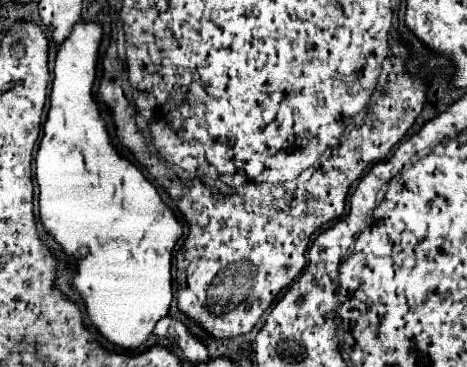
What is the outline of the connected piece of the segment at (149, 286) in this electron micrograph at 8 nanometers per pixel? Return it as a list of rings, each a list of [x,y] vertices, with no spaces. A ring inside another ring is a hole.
[[[79,20],[77,26],[73,26],[73,32],[69,34],[69,40],[65,40],[57,52],[57,62],[55,62],[55,78],[53,78],[53,86],[51,86],[51,108],[43,126],[43,138],[37,150],[37,158],[35,158],[35,176],[37,176],[37,184],[39,184],[39,218],[41,218],[41,226],[43,232],[49,234],[55,244],[59,246],[59,250],[73,262],[75,266],[75,278],[73,278],[73,288],[75,292],[81,296],[85,308],[87,308],[87,316],[91,320],[91,324],[95,326],[95,330],[105,336],[107,342],[111,342],[113,346],[119,346],[123,350],[139,350],[153,334],[155,324],[167,316],[171,300],[173,300],[173,290],[171,290],[171,256],[173,256],[173,248],[177,244],[177,240],[183,234],[181,224],[177,222],[173,210],[163,204],[163,200],[159,198],[159,192],[155,190],[155,186],[143,176],[143,172],[131,164],[127,158],[123,158],[121,154],[117,154],[105,122],[101,120],[99,114],[99,106],[93,98],[93,82],[95,82],[95,66],[97,66],[97,48],[101,42],[101,26],[93,24],[93,22],[83,22]]]

